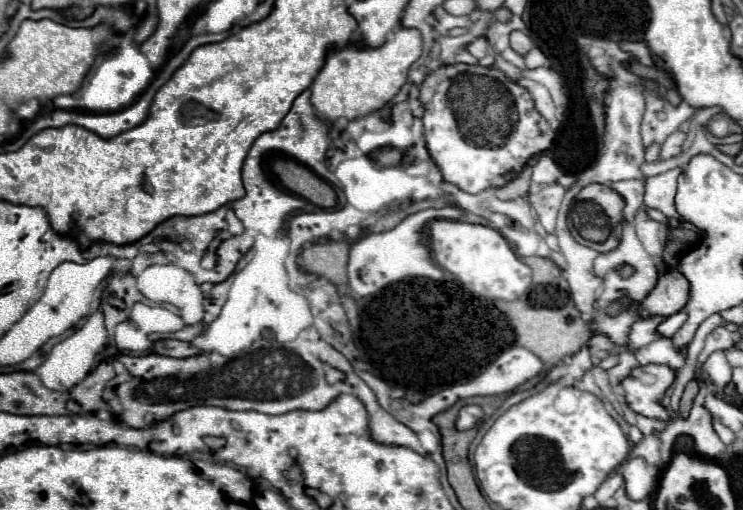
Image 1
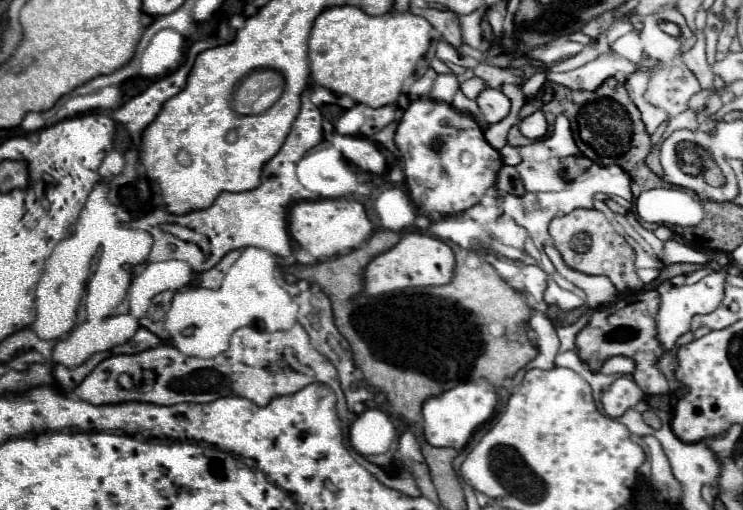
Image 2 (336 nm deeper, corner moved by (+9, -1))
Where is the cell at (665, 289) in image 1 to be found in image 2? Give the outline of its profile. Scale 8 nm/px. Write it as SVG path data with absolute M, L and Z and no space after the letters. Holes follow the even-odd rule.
M639 291L631 303L629 297L621 297L619 301L611 303L609 307L601 307L593 313L591 323L577 335L577 351L579 357L589 363L593 371L599 371L601 363L613 355L627 355L635 359L635 383L647 395L659 395L669 391L669 383L663 373L655 367L657 357L663 355L663 347L659 345L657 331L655 331L655 315L659 307L659 293L657 291Z

